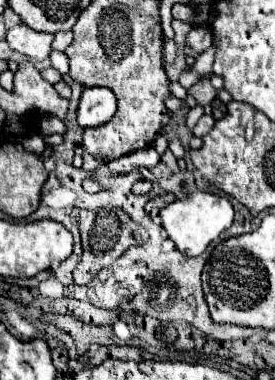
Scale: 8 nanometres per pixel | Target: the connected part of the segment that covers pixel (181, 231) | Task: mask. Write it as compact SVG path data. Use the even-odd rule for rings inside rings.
M195 192L185 200L175 200L173 204L165 206L161 212L161 222L169 238L175 242L179 252L185 256L199 256L213 240L221 236L233 224L233 206L227 198L211 194L211 192Z

